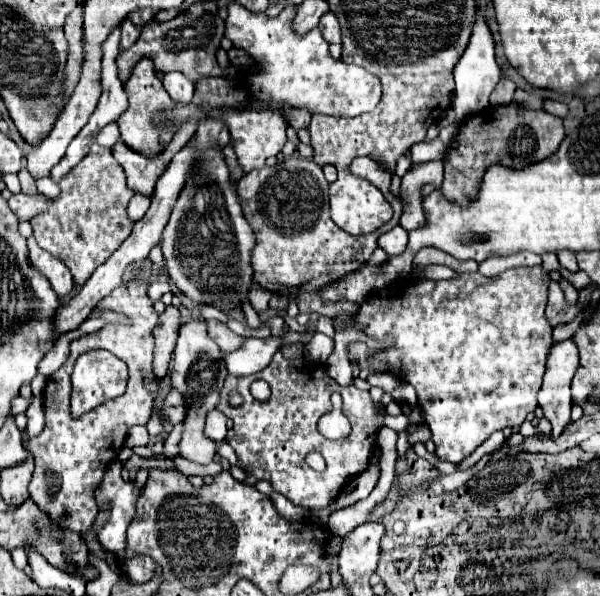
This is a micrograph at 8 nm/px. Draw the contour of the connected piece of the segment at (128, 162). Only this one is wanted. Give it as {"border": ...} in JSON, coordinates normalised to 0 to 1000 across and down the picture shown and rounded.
{"border":[[[325,205],[308,208],[295,221],[292,235],[282,242],[282,248],[262,262],[232,258],[232,255],[218,252],[205,235],[198,235],[188,245],[188,262],[205,279],[205,285],[212,289],[212,309],[232,326],[255,326],[258,299],[265,299],[265,292],[272,292],[272,285],[278,282],[278,272],[288,265],[288,258],[312,242],[312,235],[325,221],[325,211],[328,211]]]}

